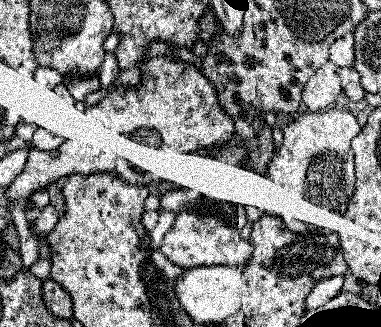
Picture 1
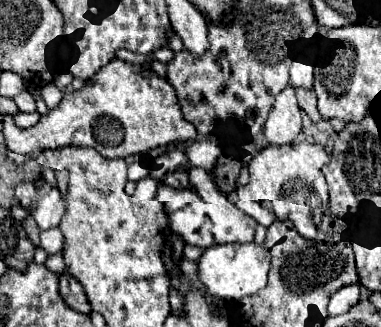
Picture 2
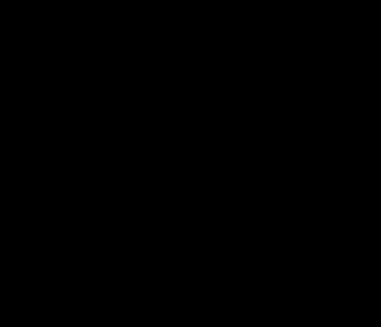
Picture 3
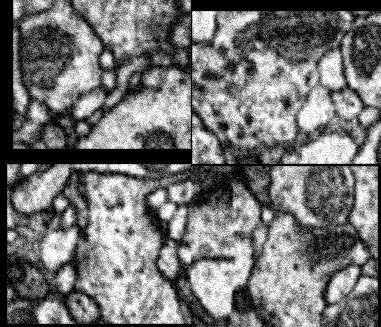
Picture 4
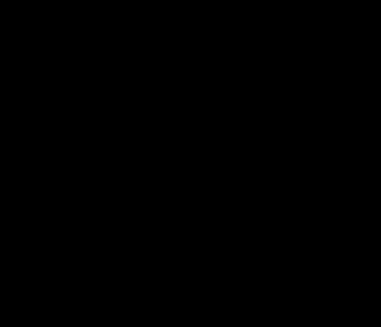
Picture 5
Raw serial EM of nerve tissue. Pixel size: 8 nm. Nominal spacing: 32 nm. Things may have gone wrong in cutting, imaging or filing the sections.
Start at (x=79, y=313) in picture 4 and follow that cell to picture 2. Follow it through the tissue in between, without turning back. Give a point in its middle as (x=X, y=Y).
(x=73, y=293)

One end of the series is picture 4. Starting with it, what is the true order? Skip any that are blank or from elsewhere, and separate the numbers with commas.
4, 1, 2

